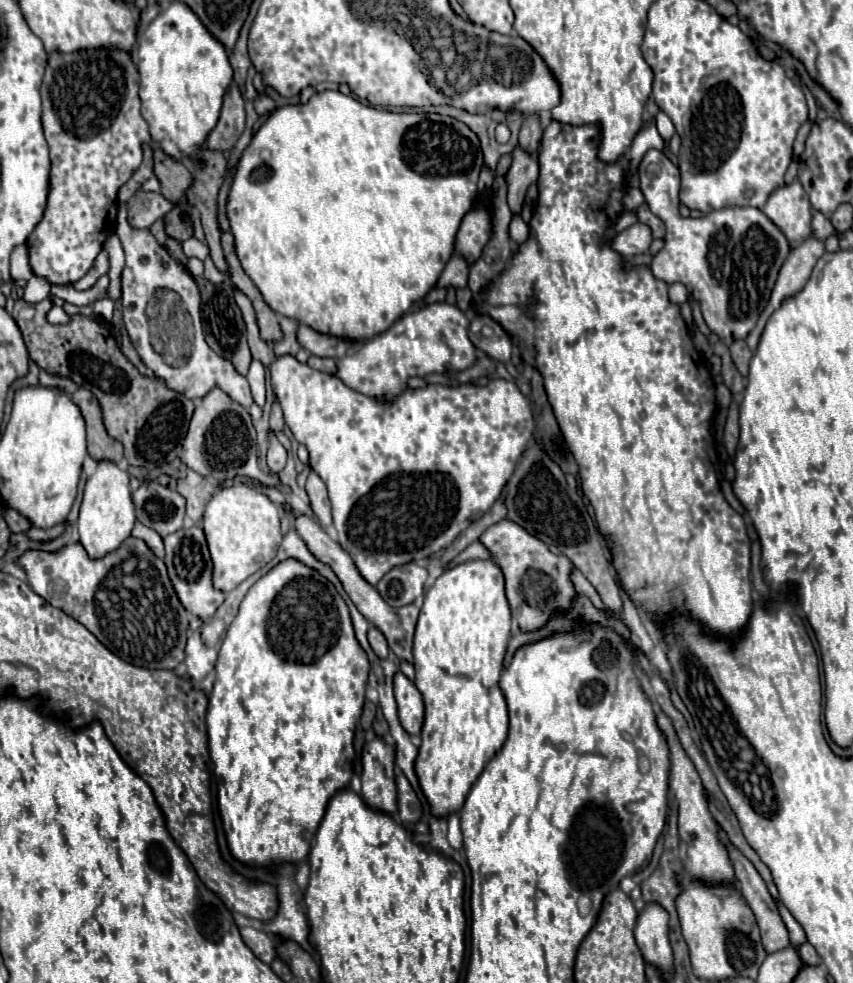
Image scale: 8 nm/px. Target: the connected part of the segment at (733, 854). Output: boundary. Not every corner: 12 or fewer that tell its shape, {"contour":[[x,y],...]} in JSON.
{"contour":[[718,826],[744,898],[756,914],[766,952],[790,946],[762,876]]}

